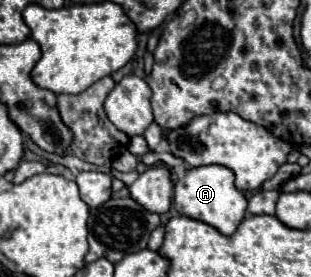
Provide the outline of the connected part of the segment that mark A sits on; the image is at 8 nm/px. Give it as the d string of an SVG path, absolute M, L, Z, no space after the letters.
M201 165L187 169L185 177L175 183L173 205L181 215L205 221L223 235L233 235L247 213L247 199L235 187L235 173L223 165Z

